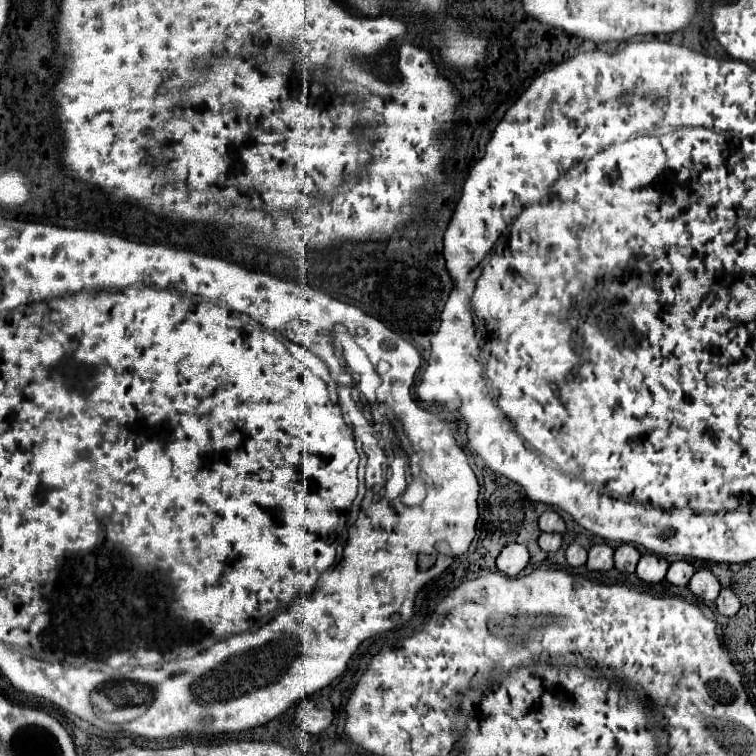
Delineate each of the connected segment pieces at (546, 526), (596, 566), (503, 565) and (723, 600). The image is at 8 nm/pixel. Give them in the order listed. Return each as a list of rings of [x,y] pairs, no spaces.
[[[544,511],[542,513],[542,517],[540,517],[540,529],[544,533],[564,533],[566,531],[564,521],[562,521],[562,517],[556,511]]]
[[[592,545],[588,549],[586,569],[588,571],[610,571],[614,567],[612,555],[614,555],[614,549],[610,545]]]
[[[520,543],[506,545],[496,559],[498,571],[508,577],[516,577],[526,565],[528,565],[528,549]]]
[[[722,589],[718,599],[716,599],[716,607],[718,607],[720,615],[734,617],[740,611],[740,601],[738,601],[738,597],[730,589]]]

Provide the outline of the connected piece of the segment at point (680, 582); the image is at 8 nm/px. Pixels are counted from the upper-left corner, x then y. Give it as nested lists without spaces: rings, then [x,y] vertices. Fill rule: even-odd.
[[[674,561],[666,573],[666,579],[672,583],[672,585],[678,585],[678,587],[686,587],[690,577],[694,575],[694,567],[686,561]]]

